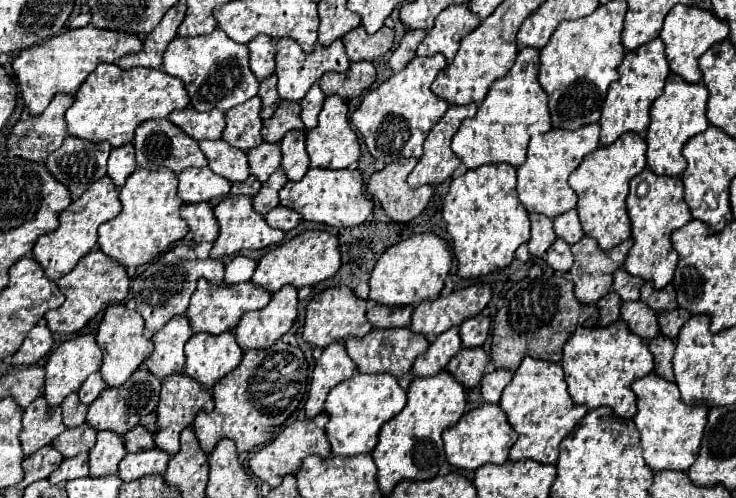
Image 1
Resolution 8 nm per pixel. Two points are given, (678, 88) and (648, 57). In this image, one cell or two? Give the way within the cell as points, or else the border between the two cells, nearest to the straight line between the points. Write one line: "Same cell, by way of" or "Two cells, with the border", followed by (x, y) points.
Two cells, with the border (644, 135), (644, 133), (648, 130), (650, 124), (650, 109), (652, 103), (662, 94), (666, 79), (668, 78), (668, 75), (671, 72)

